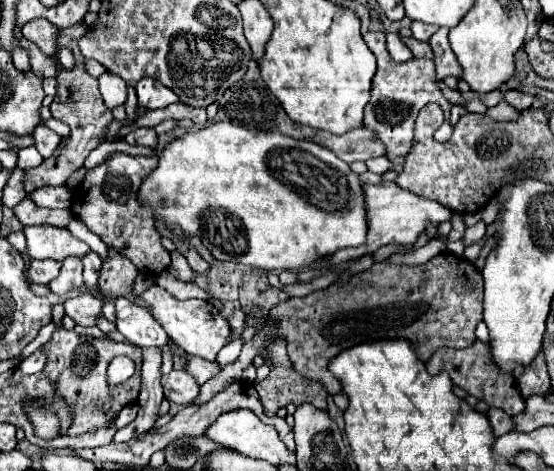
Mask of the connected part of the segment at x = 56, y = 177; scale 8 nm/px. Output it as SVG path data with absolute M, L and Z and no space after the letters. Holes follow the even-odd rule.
M82 22L70 26L70 28L64 28L64 30L58 30L58 38L56 38L56 52L52 56L52 60L56 62L56 82L58 82L58 92L54 96L54 102L50 104L50 112L58 112L58 120L68 124L70 126L70 136L68 138L62 138L62 142L58 144L58 148L54 150L56 156L50 156L46 158L40 166L36 168L30 168L26 170L24 174L24 190L30 192L30 190L36 190L38 186L60 186L60 184L66 184L66 180L70 178L72 172L76 172L86 156L102 142L104 138L104 132L106 132L106 126L110 124L112 120L112 112L110 108L104 104L102 100L102 94L98 90L98 80L92 78L86 70L84 70L84 56L80 54L78 50L78 40L86 34L86 26ZM62 48L68 48L72 54L74 54L74 68L72 70L66 70L60 62L58 62L58 52Z

